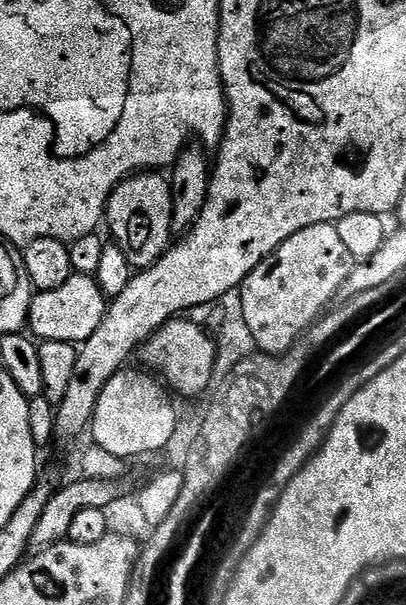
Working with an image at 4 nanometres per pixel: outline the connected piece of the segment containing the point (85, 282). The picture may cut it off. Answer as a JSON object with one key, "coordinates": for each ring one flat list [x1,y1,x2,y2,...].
{"coordinates":[[74,274,62,286,33,295,28,328,37,341,70,342,79,346,94,334,94,330,98,330,102,318,108,313,108,306,104,291,96,285,93,277]]}

